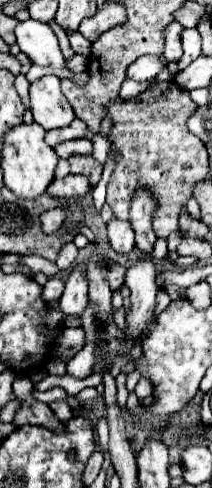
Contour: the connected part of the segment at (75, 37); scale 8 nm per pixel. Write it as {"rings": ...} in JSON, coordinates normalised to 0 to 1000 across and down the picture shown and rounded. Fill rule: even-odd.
{"rings":[[[316,64],[325,72],[325,88],[335,88],[335,100],[373,113],[429,113],[429,88],[373,68],[373,64]]]}

